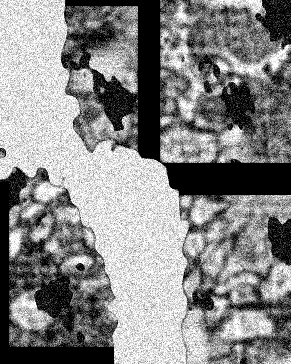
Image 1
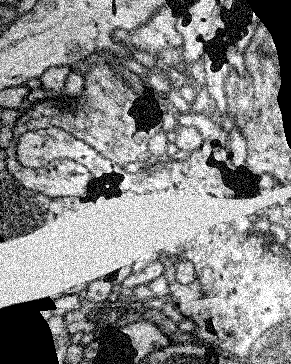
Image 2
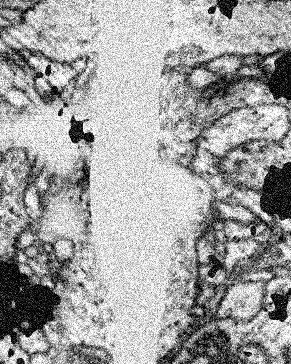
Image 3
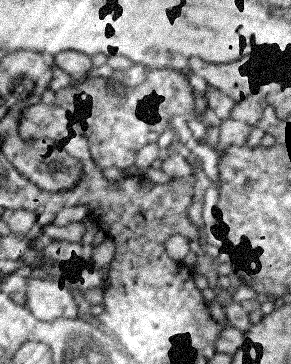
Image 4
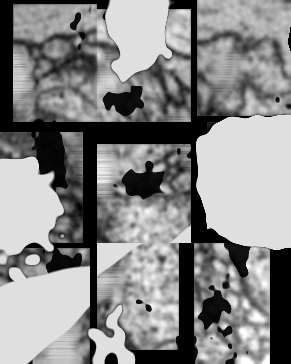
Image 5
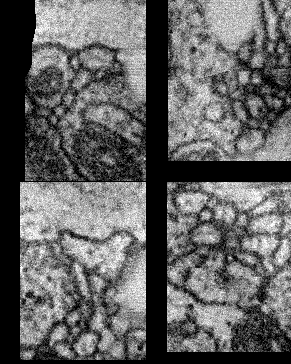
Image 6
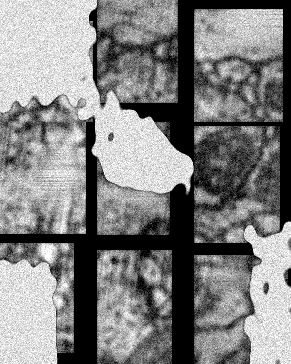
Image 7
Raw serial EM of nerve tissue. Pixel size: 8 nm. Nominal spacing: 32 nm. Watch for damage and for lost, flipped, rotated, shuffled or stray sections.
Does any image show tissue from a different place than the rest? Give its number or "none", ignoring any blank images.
1

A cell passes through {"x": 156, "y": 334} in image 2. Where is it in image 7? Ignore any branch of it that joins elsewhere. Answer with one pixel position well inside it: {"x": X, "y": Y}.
{"x": 232, "y": 304}

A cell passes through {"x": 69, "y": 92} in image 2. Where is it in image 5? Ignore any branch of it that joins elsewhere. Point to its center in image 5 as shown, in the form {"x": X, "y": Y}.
{"x": 97, "y": 55}

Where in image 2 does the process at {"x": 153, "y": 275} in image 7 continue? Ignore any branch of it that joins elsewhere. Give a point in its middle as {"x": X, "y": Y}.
{"x": 185, "y": 276}

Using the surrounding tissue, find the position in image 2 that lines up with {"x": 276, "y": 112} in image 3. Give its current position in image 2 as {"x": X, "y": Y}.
{"x": 27, "y": 141}

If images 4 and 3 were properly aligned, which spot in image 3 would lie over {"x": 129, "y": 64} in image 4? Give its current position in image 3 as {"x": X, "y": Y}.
{"x": 213, "y": 65}

